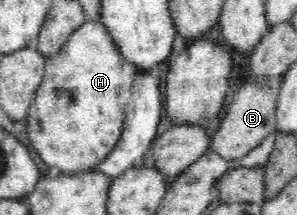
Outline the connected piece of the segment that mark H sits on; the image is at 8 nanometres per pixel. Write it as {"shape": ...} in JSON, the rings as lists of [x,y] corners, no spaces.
{"shape":[[[87,19],[81,27],[72,32],[56,56],[45,60],[42,82],[35,91],[35,99],[27,110],[24,121],[31,148],[39,153],[39,157],[48,166],[60,169],[61,174],[94,172],[99,163],[115,148],[123,134],[125,109],[137,72],[137,67],[123,58],[106,27],[100,21]]]}

